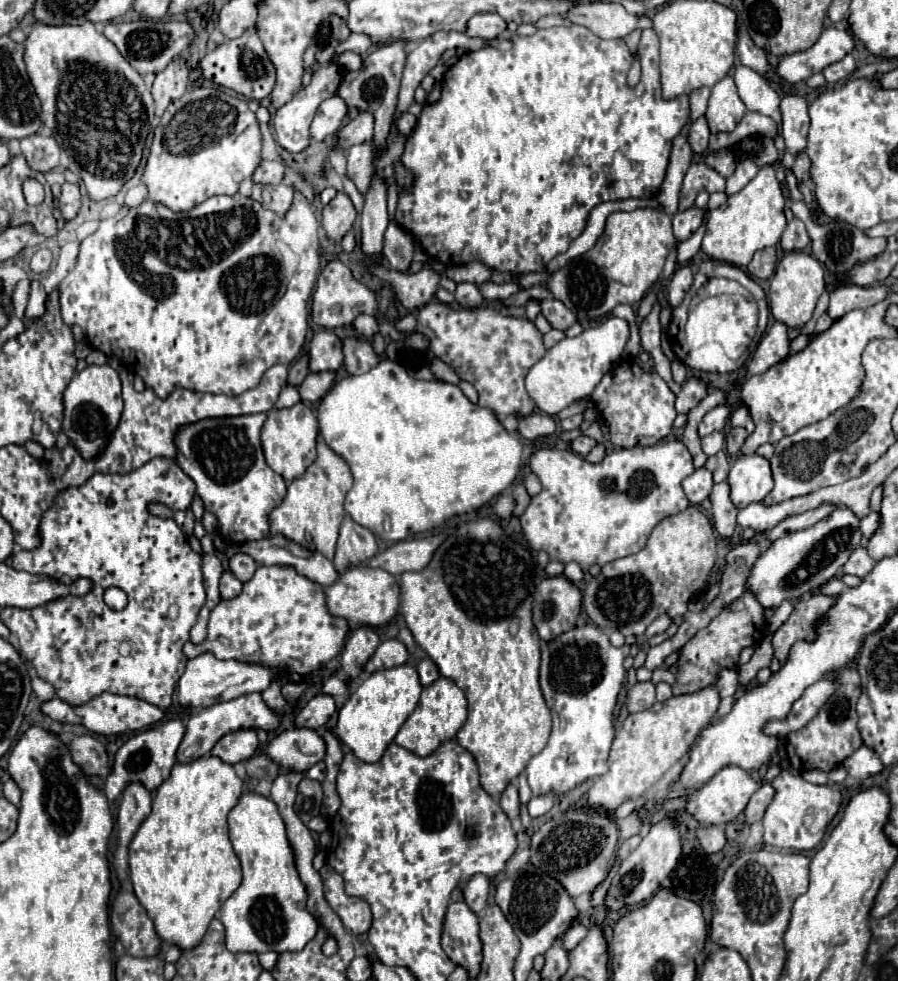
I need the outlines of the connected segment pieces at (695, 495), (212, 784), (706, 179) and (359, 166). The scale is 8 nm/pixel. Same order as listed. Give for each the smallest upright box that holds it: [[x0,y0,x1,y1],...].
[[681,467,713,505],[129,755,243,949],[679,163,725,211],[347,141,375,195]]

